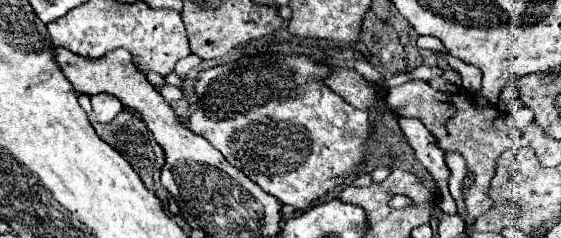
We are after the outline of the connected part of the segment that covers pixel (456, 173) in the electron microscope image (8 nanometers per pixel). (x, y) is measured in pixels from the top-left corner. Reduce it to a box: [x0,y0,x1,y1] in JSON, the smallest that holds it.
[446,151,466,219]

